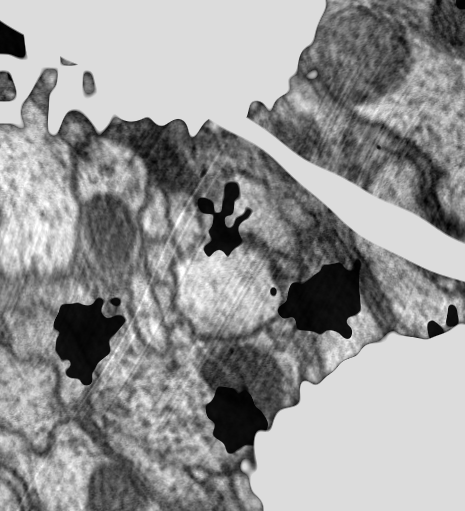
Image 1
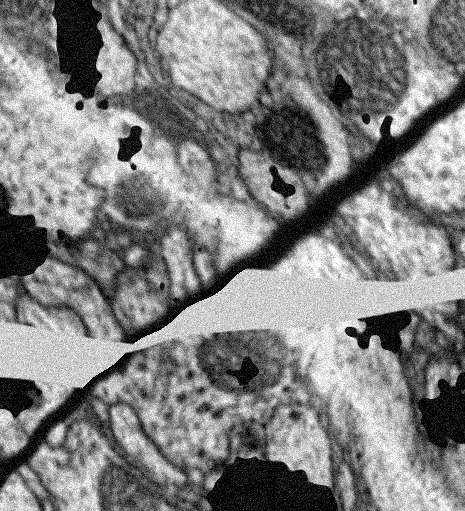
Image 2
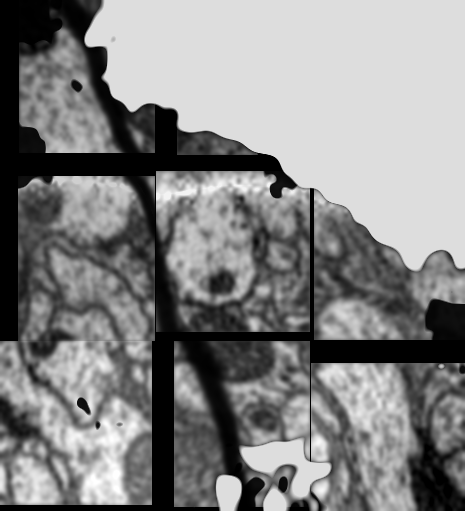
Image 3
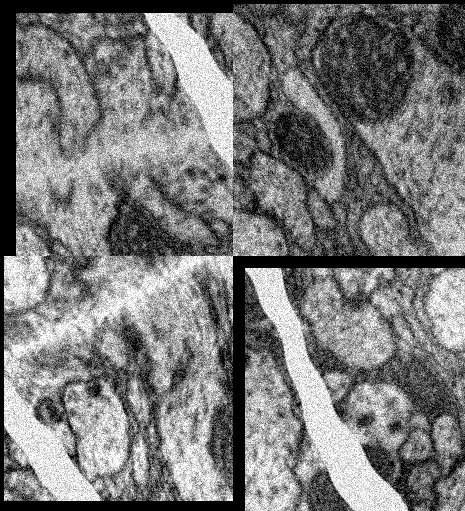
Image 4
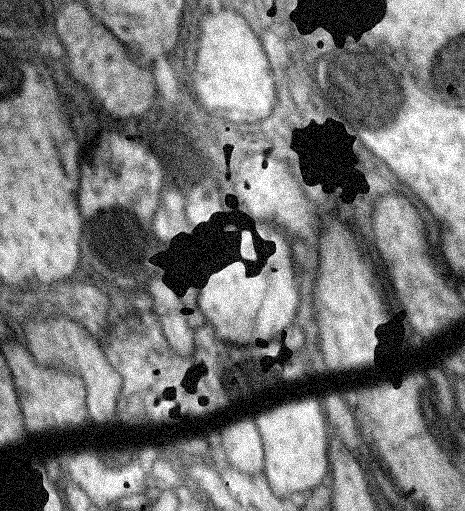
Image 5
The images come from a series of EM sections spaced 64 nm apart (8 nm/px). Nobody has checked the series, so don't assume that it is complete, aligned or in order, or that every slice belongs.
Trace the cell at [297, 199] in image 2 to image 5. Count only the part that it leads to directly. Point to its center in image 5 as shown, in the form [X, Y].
[274, 193]

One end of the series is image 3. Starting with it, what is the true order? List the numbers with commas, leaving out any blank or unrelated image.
3, 2, 4, 1, 5

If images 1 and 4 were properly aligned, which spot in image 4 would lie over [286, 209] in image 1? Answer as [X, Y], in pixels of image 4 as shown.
[303, 193]

